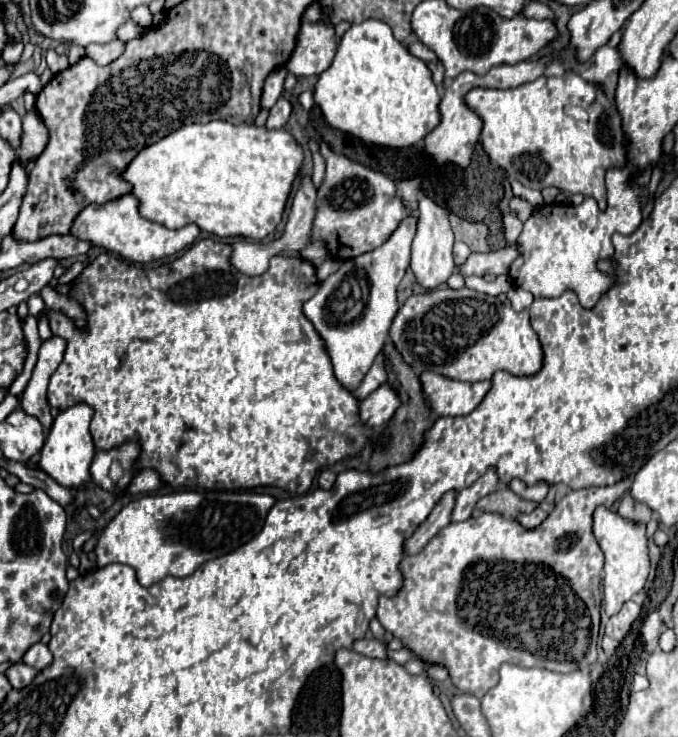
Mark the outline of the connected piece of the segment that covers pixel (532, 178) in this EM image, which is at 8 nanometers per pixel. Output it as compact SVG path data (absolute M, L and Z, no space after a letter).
M569 71L565 77L539 77L513 89L471 89L465 105L483 121L481 145L489 159L529 189L557 187L595 197L605 209L605 169L625 163L621 117L615 101L593 83Z

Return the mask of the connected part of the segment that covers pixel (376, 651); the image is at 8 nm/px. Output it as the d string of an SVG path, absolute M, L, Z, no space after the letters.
M359 639L353 645L353 651L367 655L367 657L377 657L377 659L385 659L385 647L377 641L377 639Z

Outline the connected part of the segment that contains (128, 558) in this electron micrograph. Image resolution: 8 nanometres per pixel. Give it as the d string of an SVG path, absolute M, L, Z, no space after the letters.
M175 491L145 495L125 505L99 533L97 567L125 563L137 571L143 587L151 587L167 575L187 577L209 559L231 553L253 539L265 523L275 499L249 491Z

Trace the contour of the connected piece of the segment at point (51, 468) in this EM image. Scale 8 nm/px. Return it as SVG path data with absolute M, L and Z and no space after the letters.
M73 405L65 411L59 411L51 431L47 433L45 445L39 453L39 469L67 489L81 489L91 481L89 467L95 457L95 445L89 433L91 417L93 417L93 409L89 405Z

